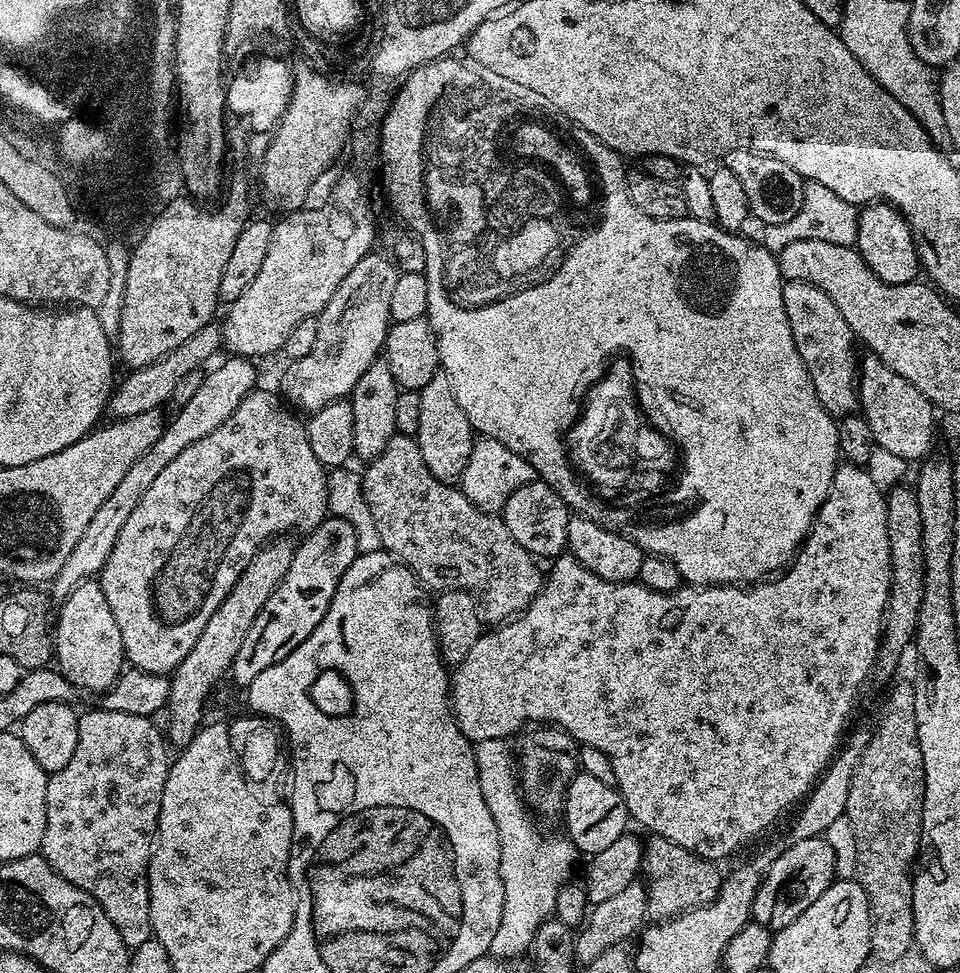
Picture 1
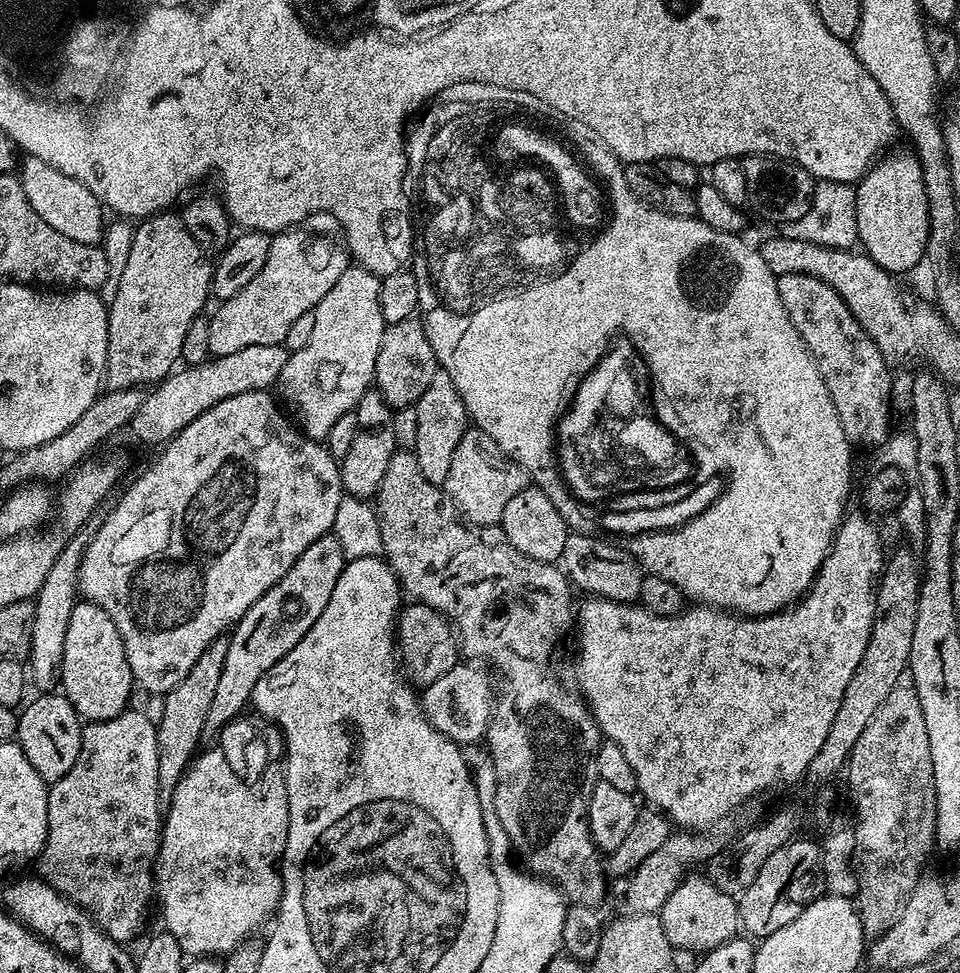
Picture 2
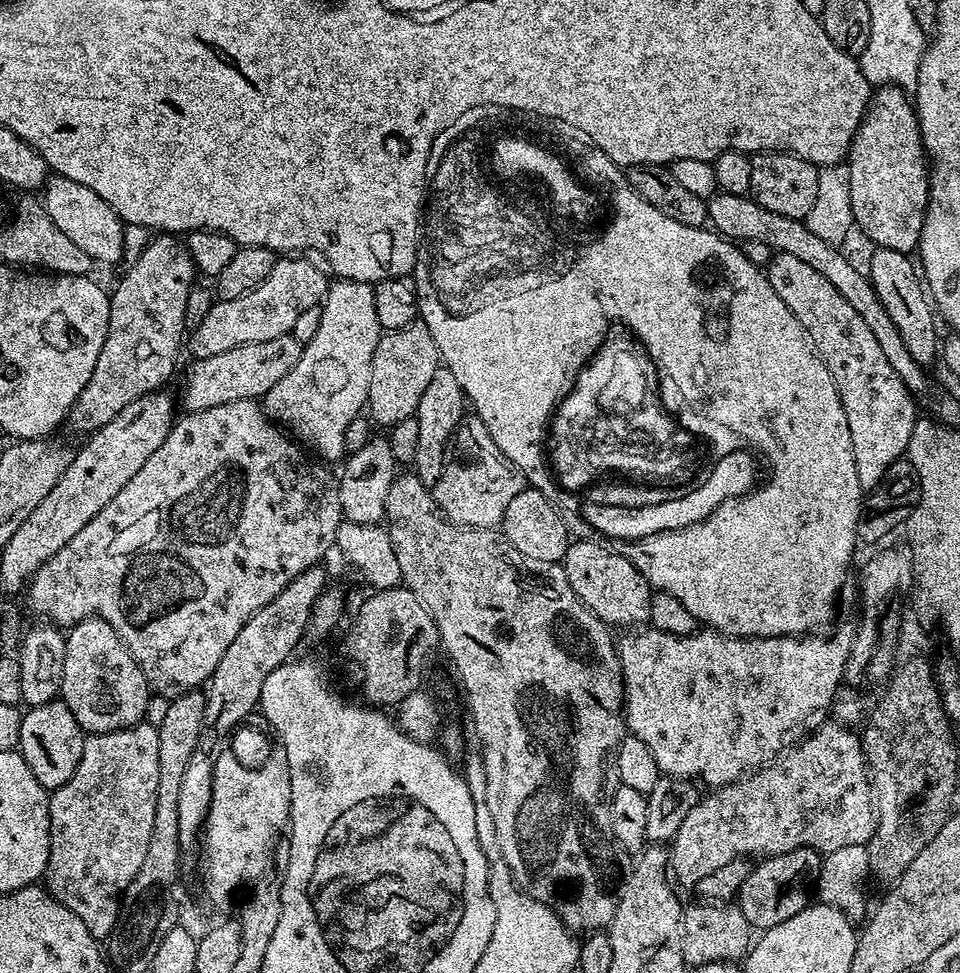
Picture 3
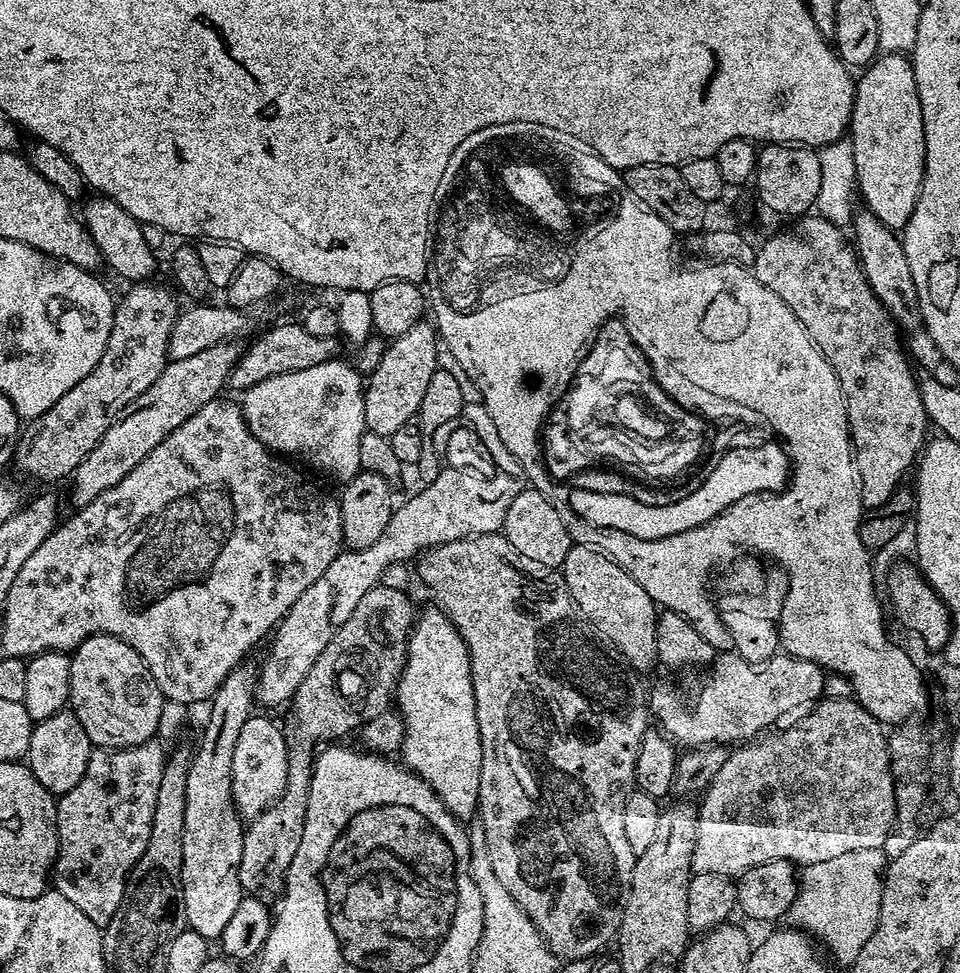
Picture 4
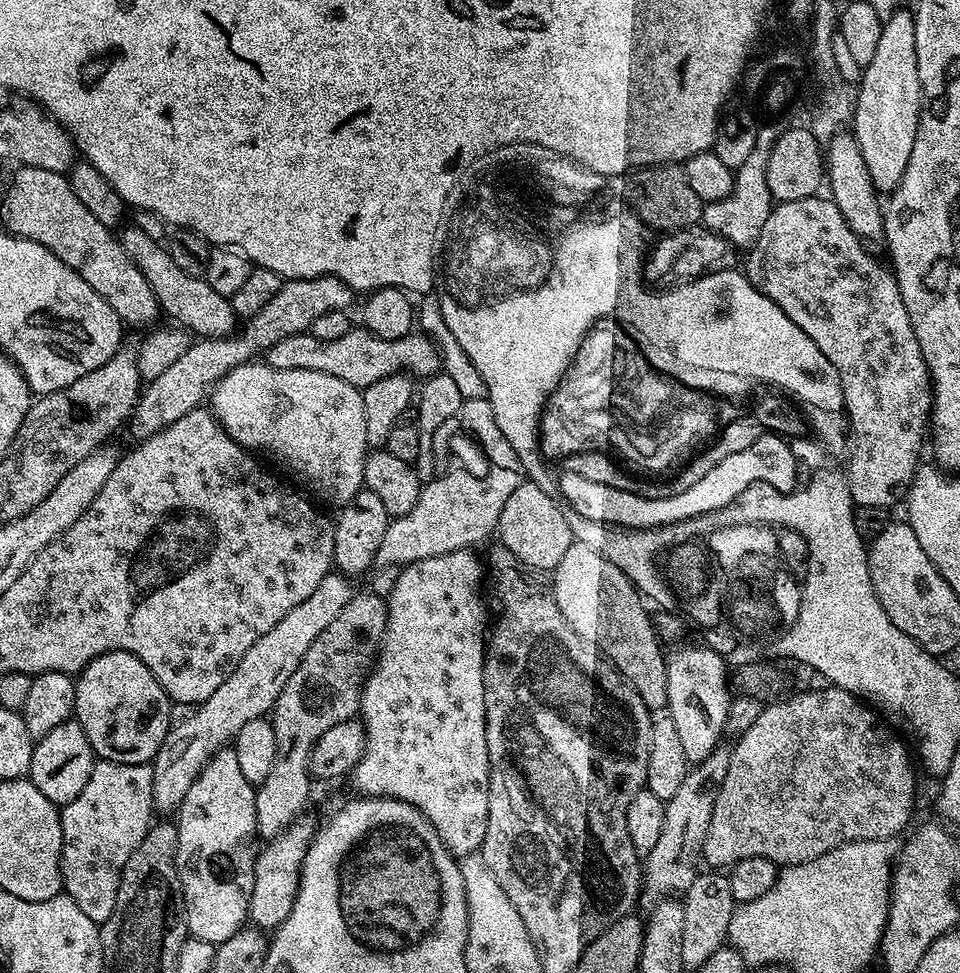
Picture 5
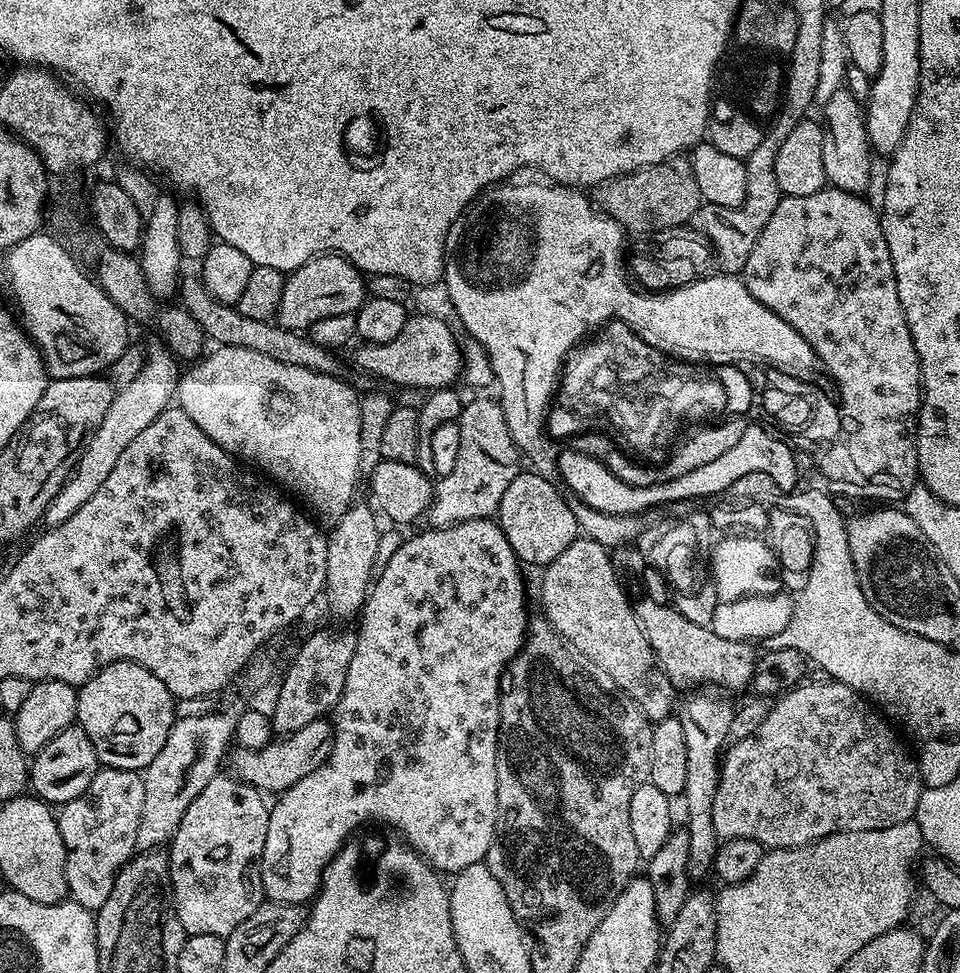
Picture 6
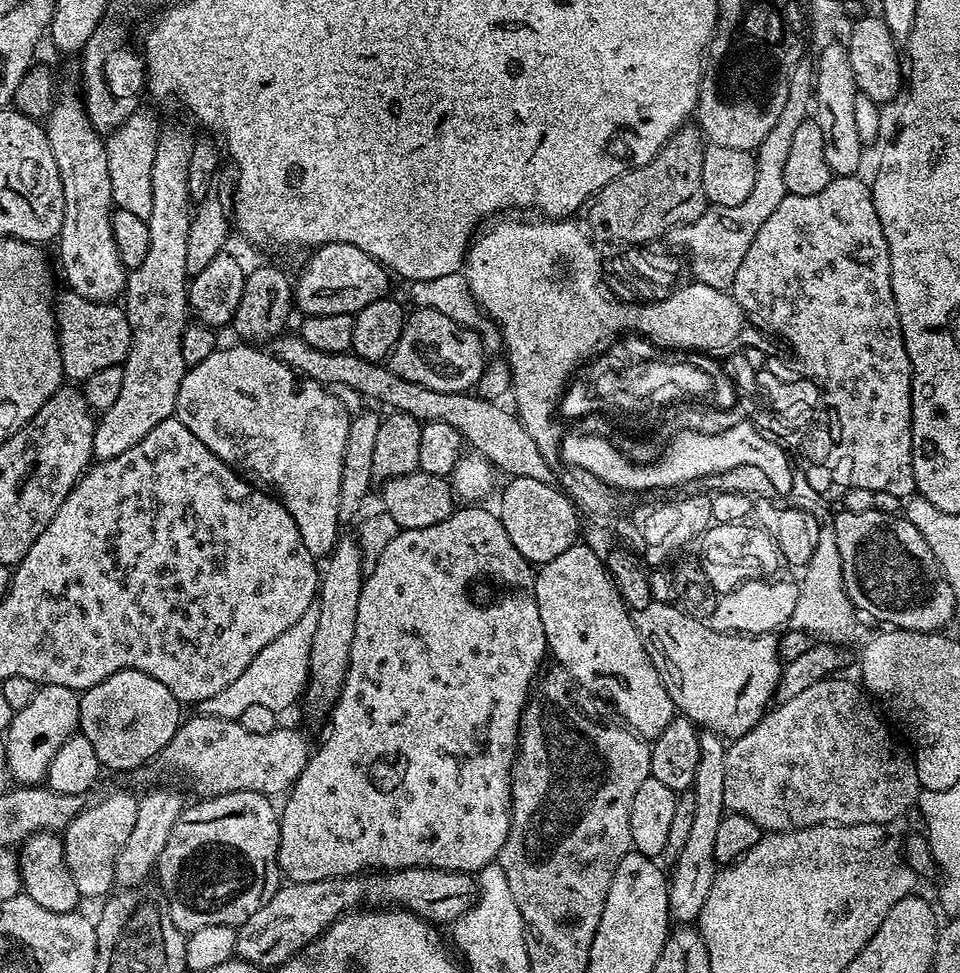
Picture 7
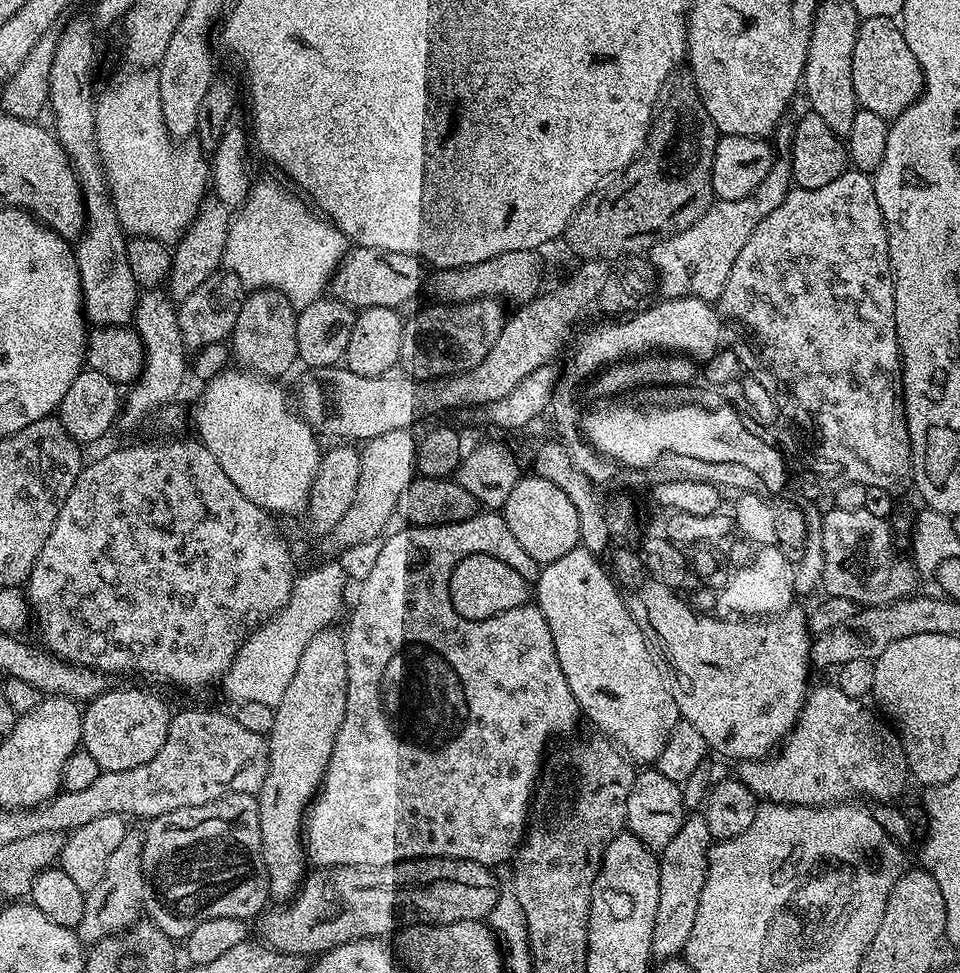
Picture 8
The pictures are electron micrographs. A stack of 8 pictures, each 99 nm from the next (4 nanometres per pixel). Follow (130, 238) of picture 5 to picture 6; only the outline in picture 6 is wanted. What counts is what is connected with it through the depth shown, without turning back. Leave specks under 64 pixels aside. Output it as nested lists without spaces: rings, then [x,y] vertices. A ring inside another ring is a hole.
[[[181,279],[178,284],[178,300],[184,309],[194,314],[198,326],[202,326],[205,337],[213,345],[258,350],[258,354],[266,354],[266,358],[274,358],[274,362],[282,362],[286,366],[302,366],[302,370],[314,370],[327,376],[335,376],[341,371],[340,360],[336,357],[339,355],[333,349],[318,346],[304,332],[291,332],[272,320],[246,318],[246,314],[242,314],[233,305],[216,300],[210,290],[206,290],[203,279]]]

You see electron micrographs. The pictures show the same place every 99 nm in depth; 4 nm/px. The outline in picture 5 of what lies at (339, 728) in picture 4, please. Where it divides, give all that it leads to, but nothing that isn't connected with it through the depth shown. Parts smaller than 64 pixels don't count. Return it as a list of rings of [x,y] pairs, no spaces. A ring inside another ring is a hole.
[[[371,590],[357,591],[350,602],[342,606],[338,618],[314,638],[310,650],[306,650],[306,658],[298,662],[298,670],[294,670],[290,682],[282,686],[282,694],[278,694],[278,702],[270,713],[276,743],[274,766],[270,766],[270,774],[266,774],[263,784],[256,788],[256,830],[261,837],[282,834],[301,819],[300,811],[307,806],[314,785],[308,771],[314,742],[318,742],[330,726],[338,726],[338,722],[351,720],[359,713],[362,685],[380,650],[387,617],[385,597]]]

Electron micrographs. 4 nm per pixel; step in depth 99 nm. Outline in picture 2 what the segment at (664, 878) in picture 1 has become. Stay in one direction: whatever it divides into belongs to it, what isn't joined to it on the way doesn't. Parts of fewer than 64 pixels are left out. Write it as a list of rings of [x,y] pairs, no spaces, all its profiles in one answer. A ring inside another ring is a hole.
[[[689,874],[681,880],[660,907],[658,915],[662,930],[666,930],[666,938],[672,943],[673,949],[685,948],[695,954],[707,954],[711,948],[722,946],[722,942],[737,935],[741,927],[740,909],[733,893],[718,890],[718,886],[714,886],[707,875],[696,875]]]

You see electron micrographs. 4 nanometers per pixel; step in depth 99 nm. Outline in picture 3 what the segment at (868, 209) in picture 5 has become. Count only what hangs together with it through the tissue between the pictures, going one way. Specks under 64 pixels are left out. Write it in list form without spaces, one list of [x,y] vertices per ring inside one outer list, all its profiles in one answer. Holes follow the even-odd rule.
[[[876,248],[873,253],[868,260],[866,275],[878,294],[878,302],[886,306],[886,314],[890,314],[894,326],[898,326],[898,334],[902,334],[902,342],[906,342],[910,356],[925,366],[931,366],[935,360],[937,363],[942,352],[942,336],[936,333],[938,316],[913,257],[907,252],[885,248]]]

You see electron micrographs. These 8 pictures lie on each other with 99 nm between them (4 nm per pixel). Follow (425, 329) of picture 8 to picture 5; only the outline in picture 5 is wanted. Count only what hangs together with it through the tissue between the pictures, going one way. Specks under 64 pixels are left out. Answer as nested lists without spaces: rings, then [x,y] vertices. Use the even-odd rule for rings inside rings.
[[[353,326],[349,332],[342,334],[342,338],[333,338],[331,342],[314,338],[311,331],[287,336],[266,350],[266,362],[278,372],[330,374],[361,390],[390,376],[411,374],[416,378],[427,378],[441,371],[440,352],[435,342],[424,332],[413,330],[402,338],[378,338],[363,326]]]

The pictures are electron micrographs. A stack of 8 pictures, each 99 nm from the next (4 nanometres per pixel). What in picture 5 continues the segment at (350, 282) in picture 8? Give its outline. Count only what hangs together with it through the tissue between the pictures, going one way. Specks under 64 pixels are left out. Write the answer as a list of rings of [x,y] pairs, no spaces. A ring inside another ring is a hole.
[[[333,276],[284,280],[278,294],[274,294],[274,298],[270,298],[270,302],[266,302],[266,306],[262,306],[258,314],[247,317],[242,327],[231,336],[209,340],[200,338],[189,343],[182,358],[178,358],[169,368],[162,370],[158,378],[147,381],[130,417],[133,434],[136,438],[153,436],[176,422],[178,418],[190,414],[205,403],[206,397],[216,387],[217,382],[230,370],[234,370],[240,364],[255,361],[259,352],[261,355],[270,346],[274,346],[274,342],[282,342],[282,338],[309,331],[318,314],[330,314],[330,310],[342,312],[351,309],[352,299],[352,288]]]

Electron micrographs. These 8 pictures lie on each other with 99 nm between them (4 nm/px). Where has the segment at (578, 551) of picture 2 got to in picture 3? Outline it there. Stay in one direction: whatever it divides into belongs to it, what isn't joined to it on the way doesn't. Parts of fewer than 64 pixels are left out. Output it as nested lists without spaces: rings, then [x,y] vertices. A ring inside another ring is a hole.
[[[577,539],[569,543],[562,563],[574,594],[606,625],[617,624],[624,628],[620,630],[647,625],[654,590],[646,582],[646,578],[642,578],[642,574],[634,570],[634,566],[625,556],[613,552],[611,547],[604,545],[603,548],[600,544],[603,543]]]

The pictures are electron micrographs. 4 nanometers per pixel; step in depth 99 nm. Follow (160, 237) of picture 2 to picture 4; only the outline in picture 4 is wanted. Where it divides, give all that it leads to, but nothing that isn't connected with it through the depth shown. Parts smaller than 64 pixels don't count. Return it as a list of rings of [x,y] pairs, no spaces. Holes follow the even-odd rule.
[[[133,283],[121,300],[119,297],[110,338],[106,350],[102,350],[102,358],[98,358],[98,366],[94,366],[78,386],[66,390],[46,414],[23,425],[14,444],[14,468],[16,464],[18,471],[36,480],[67,481],[86,454],[98,446],[116,415],[130,406],[138,394],[146,394],[146,390],[154,386],[158,374],[162,374],[169,361],[170,330],[178,315],[173,289],[156,283]]]

